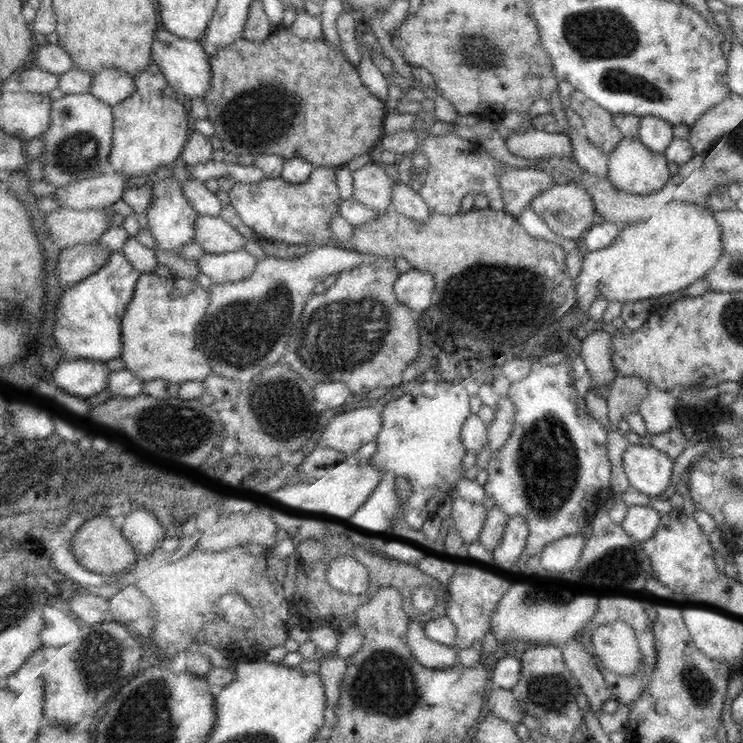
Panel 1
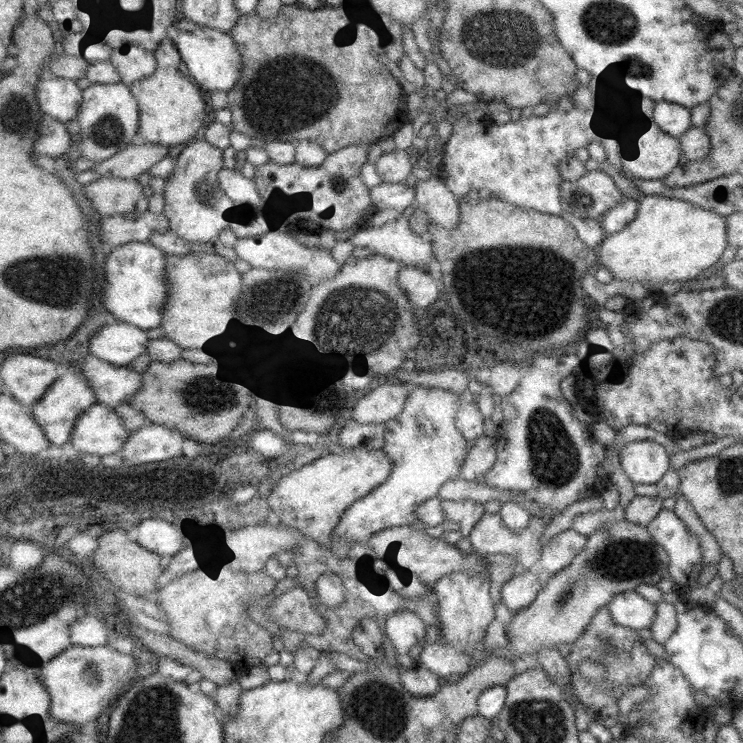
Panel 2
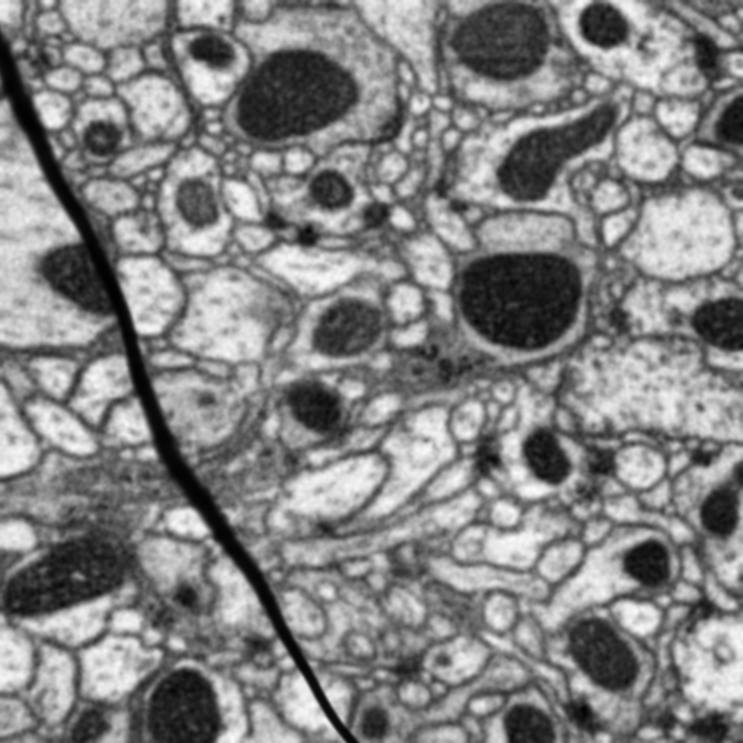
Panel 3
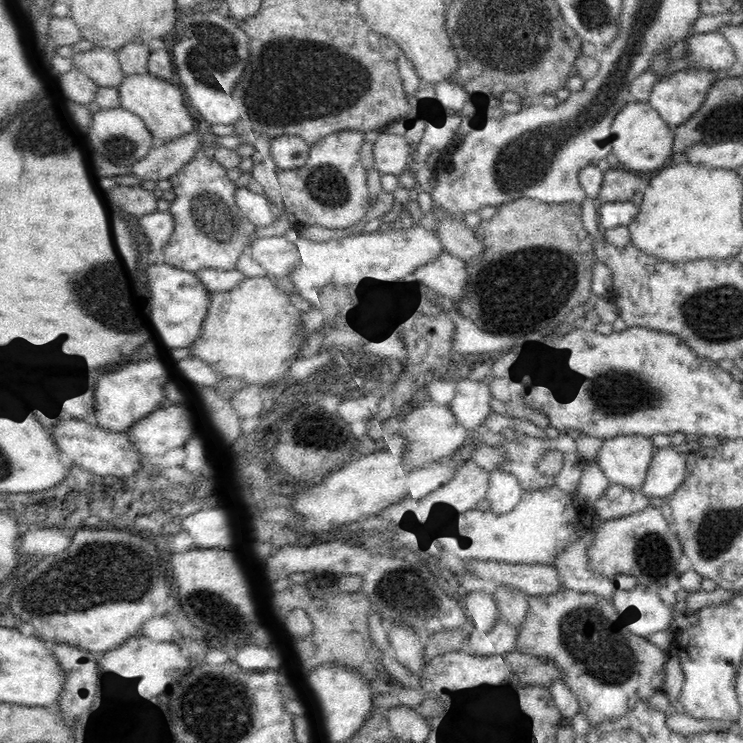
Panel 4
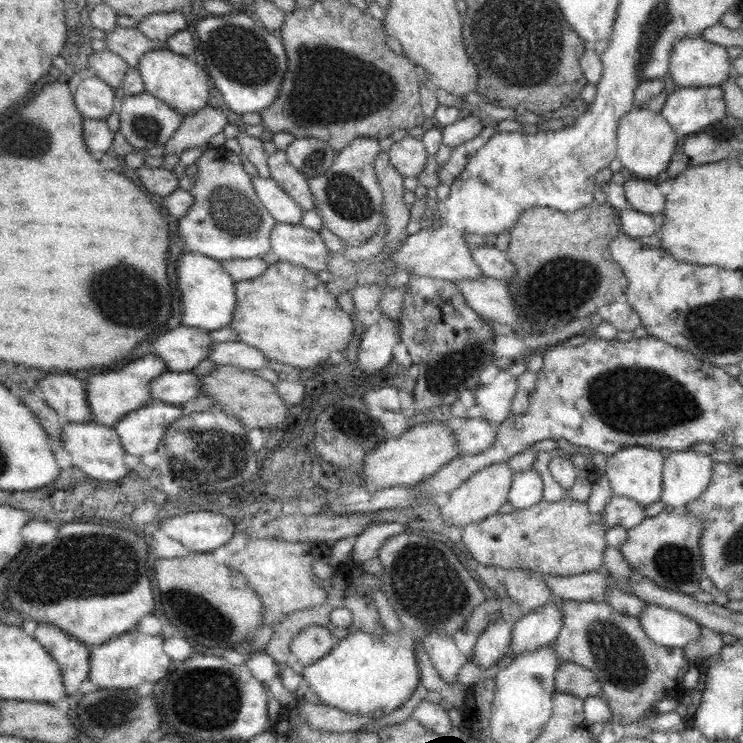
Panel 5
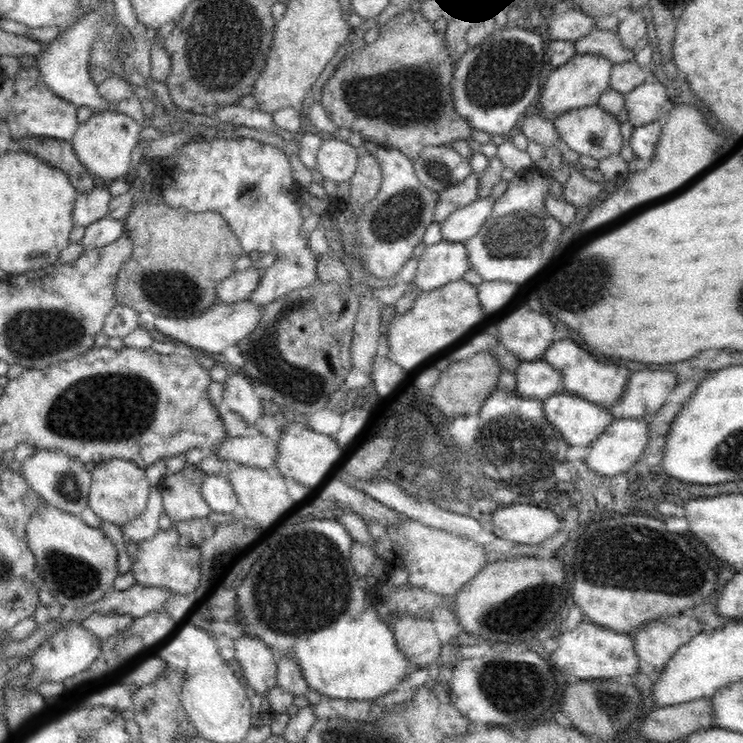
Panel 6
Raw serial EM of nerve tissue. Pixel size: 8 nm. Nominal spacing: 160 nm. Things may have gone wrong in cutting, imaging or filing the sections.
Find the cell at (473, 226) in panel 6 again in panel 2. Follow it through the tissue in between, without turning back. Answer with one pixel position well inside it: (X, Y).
(235, 186)

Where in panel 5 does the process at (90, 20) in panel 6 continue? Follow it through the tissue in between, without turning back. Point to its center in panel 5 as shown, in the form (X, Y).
(695, 61)

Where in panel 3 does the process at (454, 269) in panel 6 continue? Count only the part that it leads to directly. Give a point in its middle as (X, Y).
(253, 238)

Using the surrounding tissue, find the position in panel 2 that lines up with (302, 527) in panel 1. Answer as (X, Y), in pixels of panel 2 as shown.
(286, 553)

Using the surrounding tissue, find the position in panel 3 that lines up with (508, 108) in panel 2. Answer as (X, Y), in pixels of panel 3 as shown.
(501, 112)

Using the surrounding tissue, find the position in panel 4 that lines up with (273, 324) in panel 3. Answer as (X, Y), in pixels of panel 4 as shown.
(270, 336)

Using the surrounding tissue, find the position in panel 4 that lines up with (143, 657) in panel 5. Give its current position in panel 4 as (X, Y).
(169, 660)

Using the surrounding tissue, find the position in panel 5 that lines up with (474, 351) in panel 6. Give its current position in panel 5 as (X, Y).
(256, 365)

